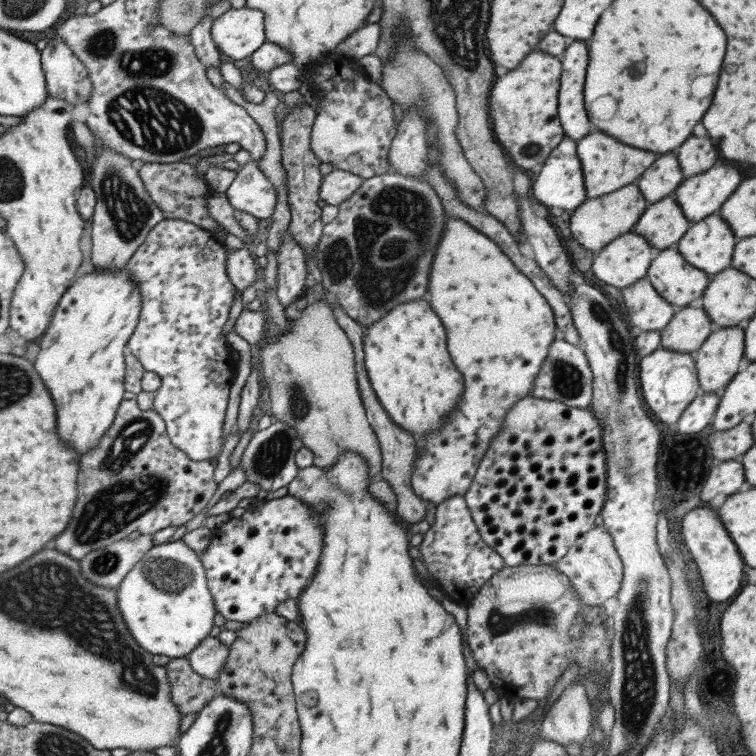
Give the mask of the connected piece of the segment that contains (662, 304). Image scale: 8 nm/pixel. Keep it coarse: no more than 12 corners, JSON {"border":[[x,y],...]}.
{"border":[[644,277],[620,289],[633,332],[661,330],[676,311]]}

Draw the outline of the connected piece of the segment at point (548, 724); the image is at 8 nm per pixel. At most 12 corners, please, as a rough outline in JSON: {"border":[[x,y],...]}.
{"border":[[571,681],[543,715],[539,736],[580,746],[591,707]]}

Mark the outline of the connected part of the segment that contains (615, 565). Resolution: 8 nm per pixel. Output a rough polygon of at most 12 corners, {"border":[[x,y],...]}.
{"border":[[603,526],[553,564],[583,605],[616,596],[622,564]]}

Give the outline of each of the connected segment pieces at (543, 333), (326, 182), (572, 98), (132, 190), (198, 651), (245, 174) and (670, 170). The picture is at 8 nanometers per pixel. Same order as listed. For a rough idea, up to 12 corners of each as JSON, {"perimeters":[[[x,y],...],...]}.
{"perimeters":[[[445,217],[431,310],[464,393],[412,491],[468,489],[558,334],[494,241]],[[333,169],[322,175],[318,195],[330,205],[348,199],[360,176]],[[587,42],[561,54],[557,118],[567,138],[589,133],[583,108]],[[97,139],[91,262],[116,270],[164,219],[137,163]],[[207,636],[185,657],[193,672],[216,680],[228,646]],[[249,159],[224,196],[234,211],[265,221],[276,190]],[[665,154],[635,184],[649,204],[684,179],[675,156]]]}

